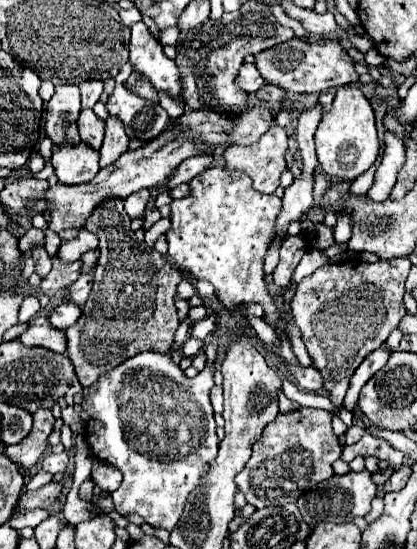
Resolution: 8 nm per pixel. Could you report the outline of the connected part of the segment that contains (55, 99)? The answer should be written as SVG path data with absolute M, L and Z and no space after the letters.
M58 85L56 93L46 105L46 125L44 131L52 139L52 143L58 147L62 145L70 131L70 145L80 143L76 119L80 115L80 91L78 85Z

